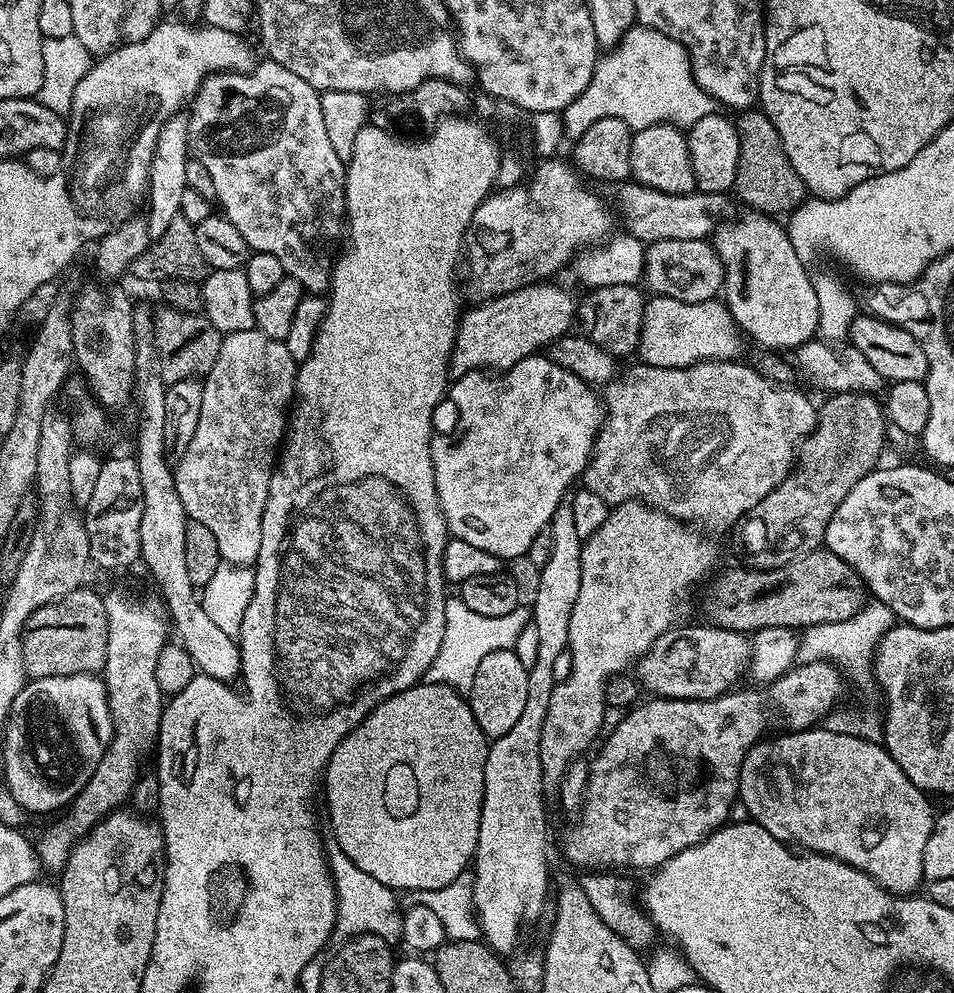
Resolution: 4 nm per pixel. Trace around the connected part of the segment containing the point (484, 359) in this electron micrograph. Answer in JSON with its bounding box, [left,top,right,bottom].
[450,282,578,378]

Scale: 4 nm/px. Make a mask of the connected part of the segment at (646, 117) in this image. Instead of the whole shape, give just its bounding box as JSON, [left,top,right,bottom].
[564,26,717,142]

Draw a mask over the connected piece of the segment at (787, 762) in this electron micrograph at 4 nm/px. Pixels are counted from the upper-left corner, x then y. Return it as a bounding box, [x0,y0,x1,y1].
[740,726,934,894]

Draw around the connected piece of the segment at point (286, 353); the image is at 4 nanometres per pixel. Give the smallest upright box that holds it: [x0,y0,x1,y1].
[174,328,298,566]

